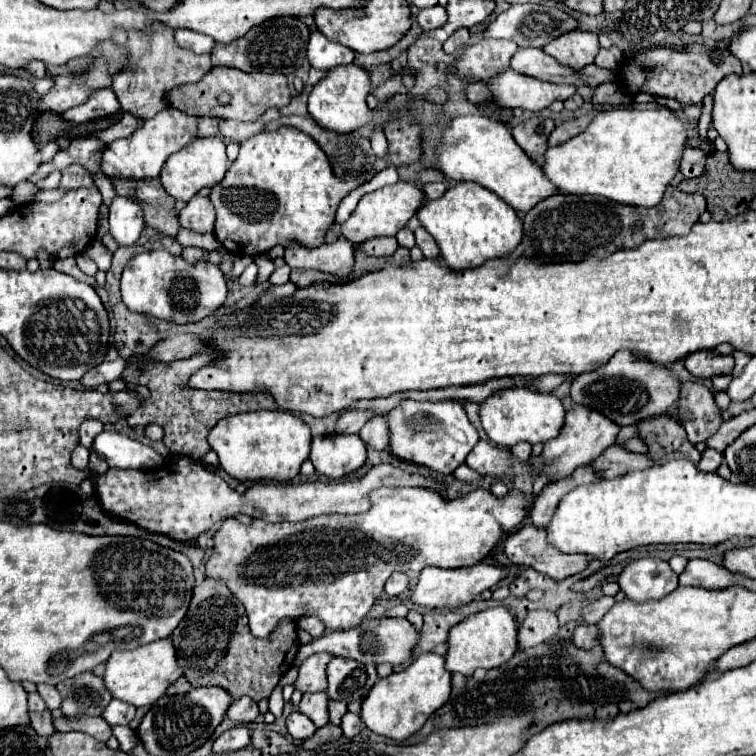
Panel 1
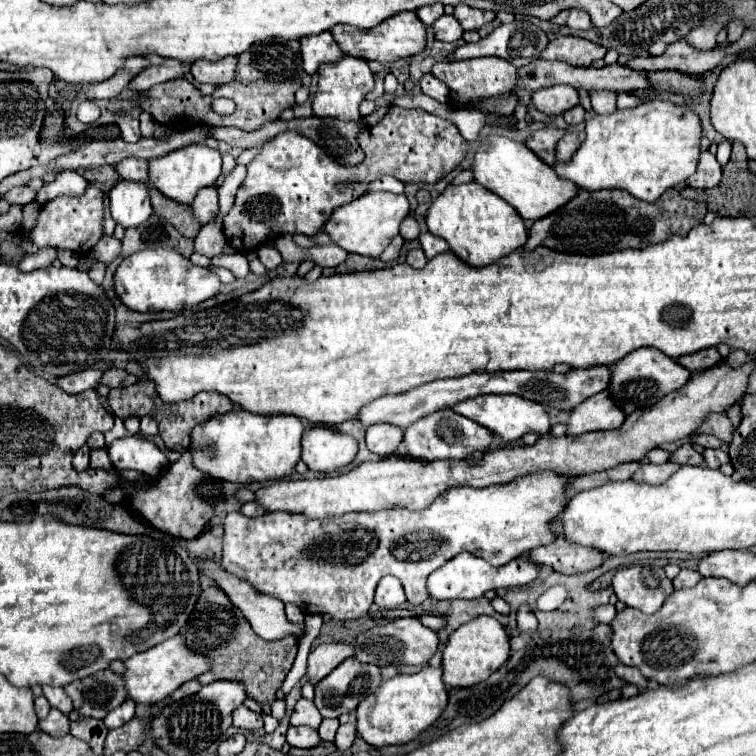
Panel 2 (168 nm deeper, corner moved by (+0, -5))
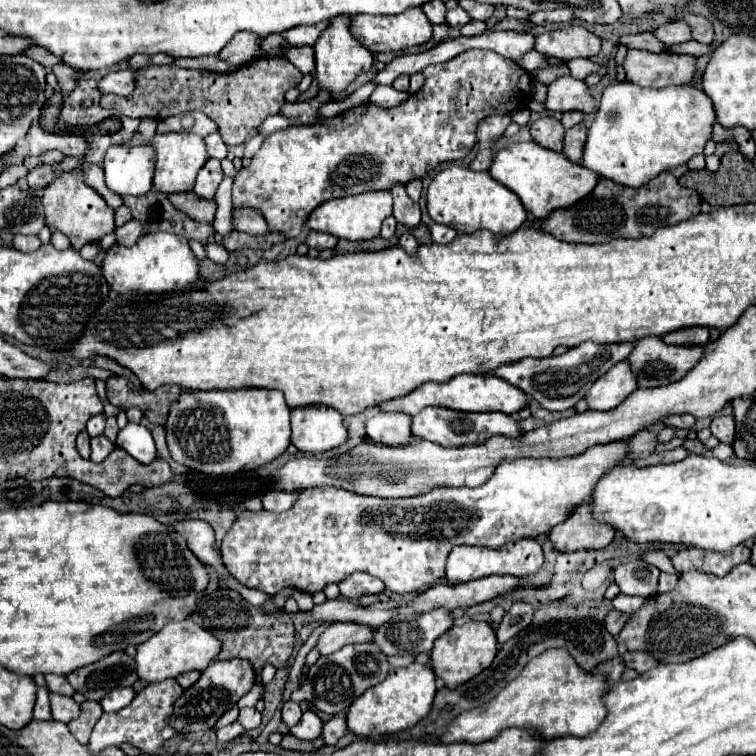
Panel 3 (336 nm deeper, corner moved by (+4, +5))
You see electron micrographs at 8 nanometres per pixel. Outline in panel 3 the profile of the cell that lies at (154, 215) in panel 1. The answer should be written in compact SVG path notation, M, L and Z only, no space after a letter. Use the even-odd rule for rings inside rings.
M194 192L170 194L168 198L178 210L182 210L186 216L194 218L196 222L214 222L214 214L216 214L216 202L214 200L198 198Z

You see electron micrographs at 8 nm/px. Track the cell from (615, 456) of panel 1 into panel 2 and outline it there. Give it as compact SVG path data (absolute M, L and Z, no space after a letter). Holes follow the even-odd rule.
M666 462L666 464L642 464L638 468L638 472L634 472L632 480L636 482L644 482L644 484L662 484L664 480L668 480L680 466Z

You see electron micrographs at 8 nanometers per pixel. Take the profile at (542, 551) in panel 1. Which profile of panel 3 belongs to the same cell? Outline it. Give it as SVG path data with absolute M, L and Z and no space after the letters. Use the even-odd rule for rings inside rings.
M580 504L568 520L554 526L550 530L550 542L560 552L576 552L576 550L598 550L606 548L616 534L614 526L598 524L592 518L590 504Z

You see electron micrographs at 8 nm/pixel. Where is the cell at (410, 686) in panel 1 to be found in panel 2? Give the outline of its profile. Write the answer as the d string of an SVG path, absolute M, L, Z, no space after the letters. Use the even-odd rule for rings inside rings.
M426 664L416 674L398 674L386 680L368 700L356 708L358 734L372 746L406 744L426 730L446 708L448 690L442 682L442 668Z

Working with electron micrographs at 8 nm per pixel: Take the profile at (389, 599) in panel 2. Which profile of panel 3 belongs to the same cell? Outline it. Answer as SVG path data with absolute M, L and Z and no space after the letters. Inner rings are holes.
M364 572L350 574L350 578L344 578L344 582L340 582L338 588L340 588L340 594L350 600L356 600L364 594L382 594L386 590L386 586L384 586L384 582L380 582L380 578L374 578Z

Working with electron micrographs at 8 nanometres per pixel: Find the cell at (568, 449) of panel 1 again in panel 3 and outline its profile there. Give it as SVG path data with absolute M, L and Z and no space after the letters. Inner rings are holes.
M620 362L608 370L586 394L586 402L590 410L612 410L620 406L634 390L636 390L636 374L628 362Z

